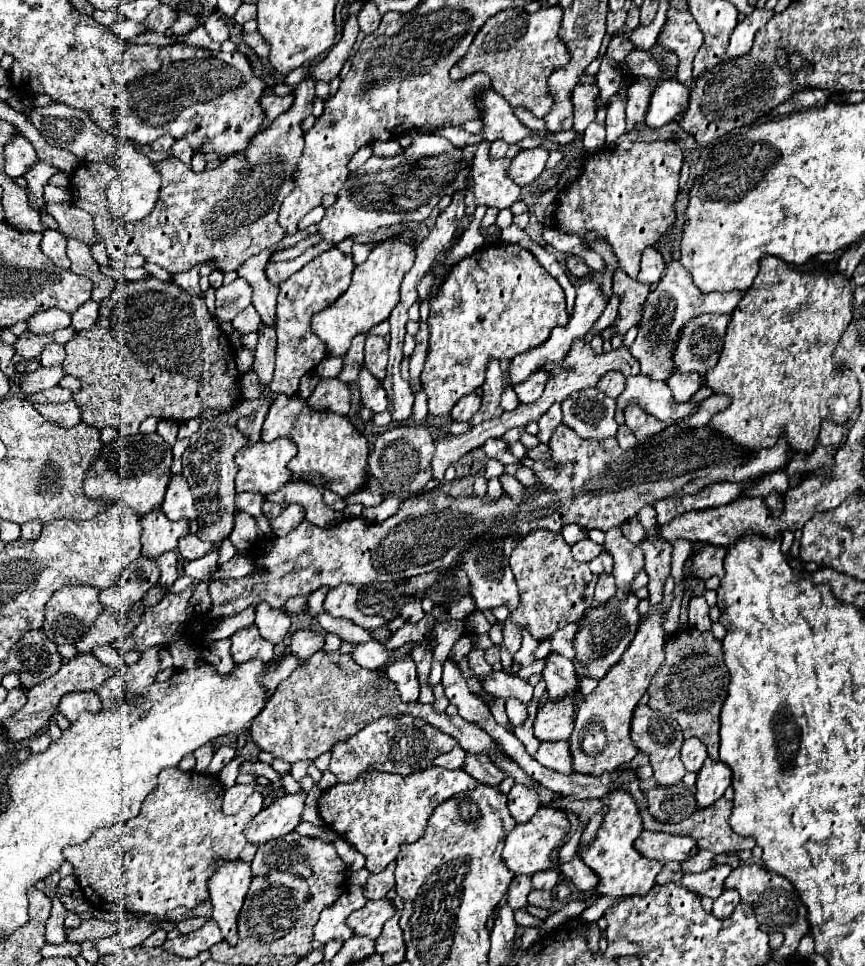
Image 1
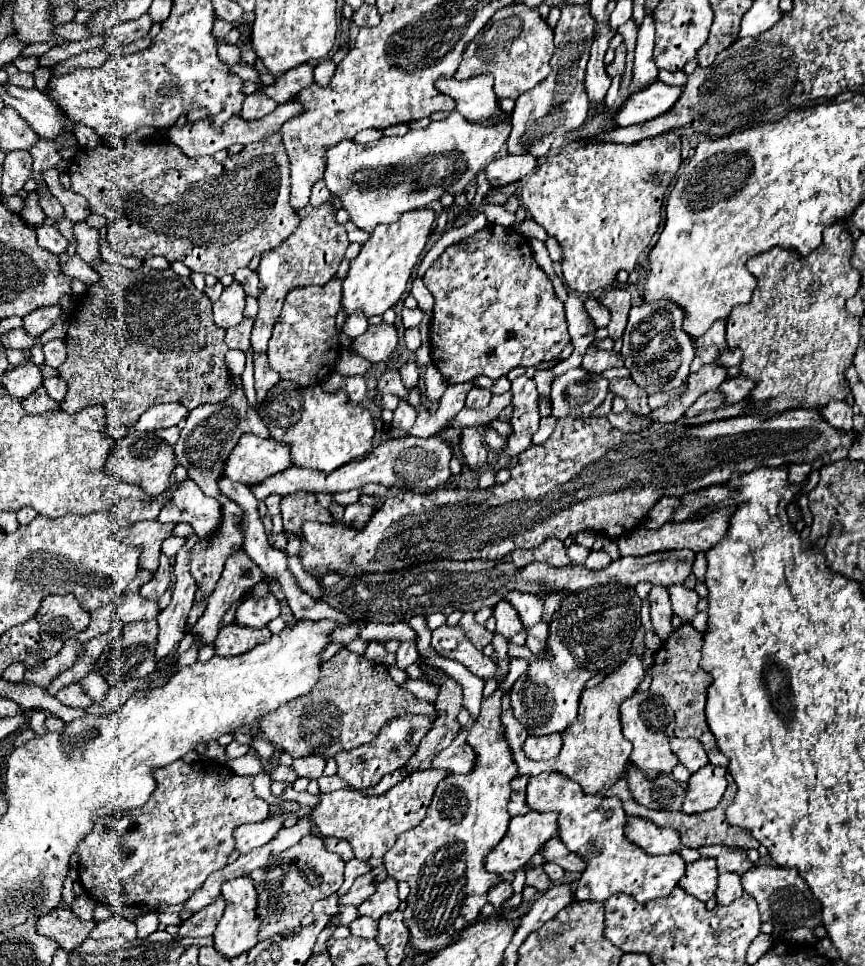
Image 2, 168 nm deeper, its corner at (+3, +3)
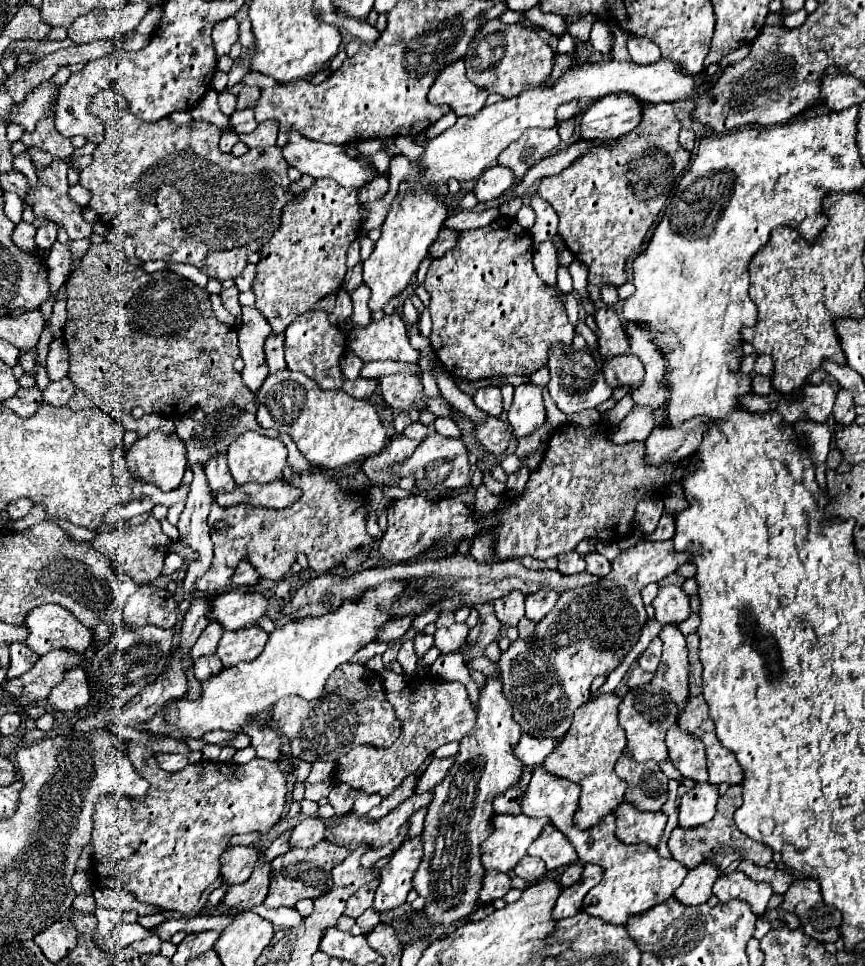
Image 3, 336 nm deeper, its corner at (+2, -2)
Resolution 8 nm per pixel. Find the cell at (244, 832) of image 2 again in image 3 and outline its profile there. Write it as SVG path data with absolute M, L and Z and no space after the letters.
M234 845L222 853L222 877L226 883L242 883L250 877L254 865L258 863L260 849L256 845Z

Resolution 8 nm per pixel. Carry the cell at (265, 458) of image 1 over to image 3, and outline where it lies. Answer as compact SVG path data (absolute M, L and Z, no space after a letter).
M248 431L248 433L240 435L228 449L228 469L230 469L230 475L236 481L236 485L270 483L270 481L280 479L282 469L286 467L286 459L288 459L288 451L282 441L264 437L256 431Z

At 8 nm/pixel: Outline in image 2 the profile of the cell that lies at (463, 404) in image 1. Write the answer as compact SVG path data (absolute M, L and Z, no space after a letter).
M473 386L471 392L467 394L467 408L485 408L491 402L491 390Z

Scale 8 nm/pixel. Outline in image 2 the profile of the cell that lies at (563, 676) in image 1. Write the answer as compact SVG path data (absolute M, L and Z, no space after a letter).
M539 622L531 628L527 628L527 648L535 654L541 654L545 644L547 644L547 634L549 634L549 626L547 622Z

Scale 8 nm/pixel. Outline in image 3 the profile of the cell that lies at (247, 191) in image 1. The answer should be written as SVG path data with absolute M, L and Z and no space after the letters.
M106 89L100 95L96 95L92 99L90 107L92 107L92 113L96 113L104 121L106 133L104 133L104 141L92 153L94 161L86 169L82 169L82 173L80 173L80 185L92 193L92 199L90 199L88 207L98 213L102 223L106 223L108 227L124 229L124 233L128 233L136 241L136 257L140 261L162 259L162 261L168 261L168 263L190 263L190 265L196 265L198 269L202 269L208 277L214 277L218 281L236 279L244 271L248 255L260 251L272 239L274 231L280 227L284 207L292 201L290 179L288 179L288 163L282 157L282 149L280 147L264 147L264 149L256 147L256 149L250 149L242 157L234 157L232 153L220 153L218 139L220 139L222 133L216 125L204 123L204 121L190 121L182 127L176 127L168 119L162 119L162 121L156 121L156 123L140 121L138 117L132 117L128 113L128 109L124 109L124 101L120 101L120 97L116 97L116 93L112 93L112 89Z

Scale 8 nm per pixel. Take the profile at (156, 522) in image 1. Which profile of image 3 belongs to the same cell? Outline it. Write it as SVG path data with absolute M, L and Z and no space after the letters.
M148 517L144 523L140 523L136 527L128 527L124 531L114 529L108 533L100 533L92 541L92 545L96 551L112 557L112 563L118 573L130 573L130 577L136 583L150 583L162 575L164 557L166 557L168 549L172 547L172 541L162 533L160 523L154 517Z

